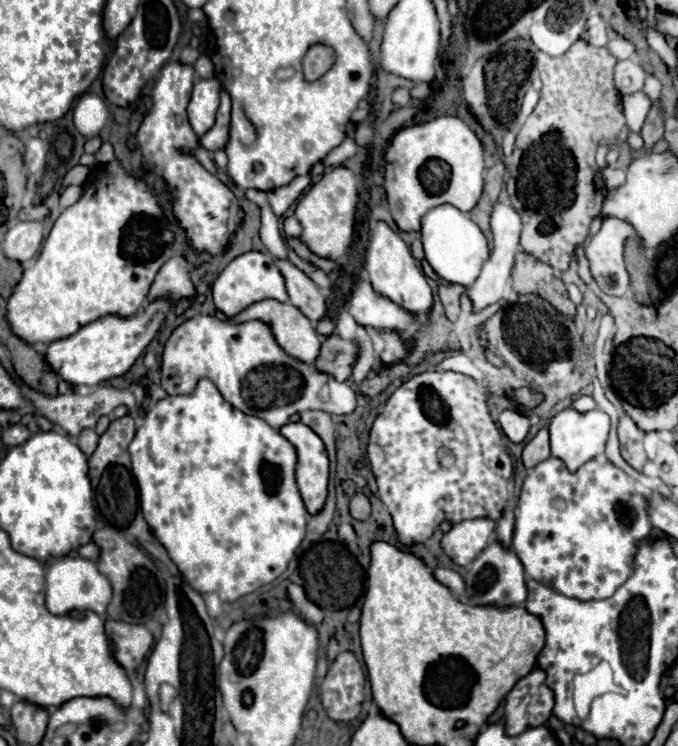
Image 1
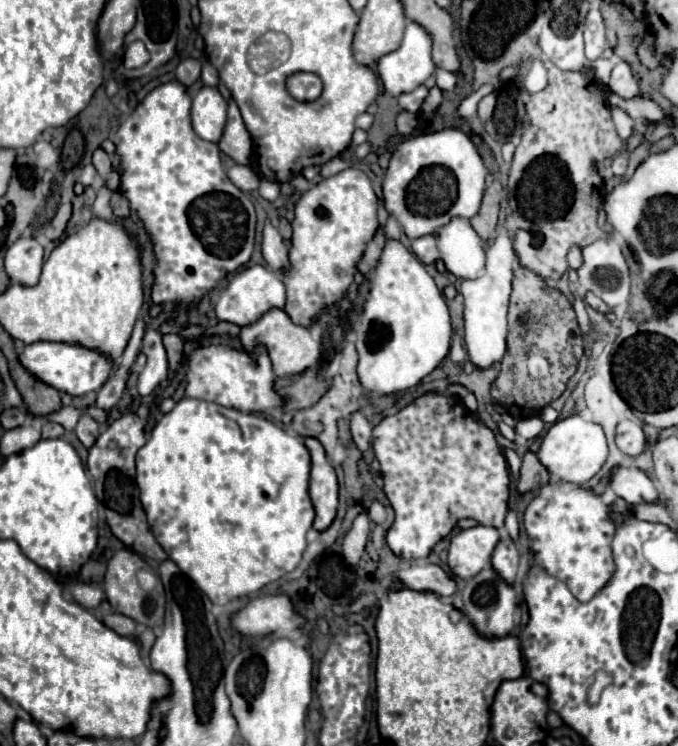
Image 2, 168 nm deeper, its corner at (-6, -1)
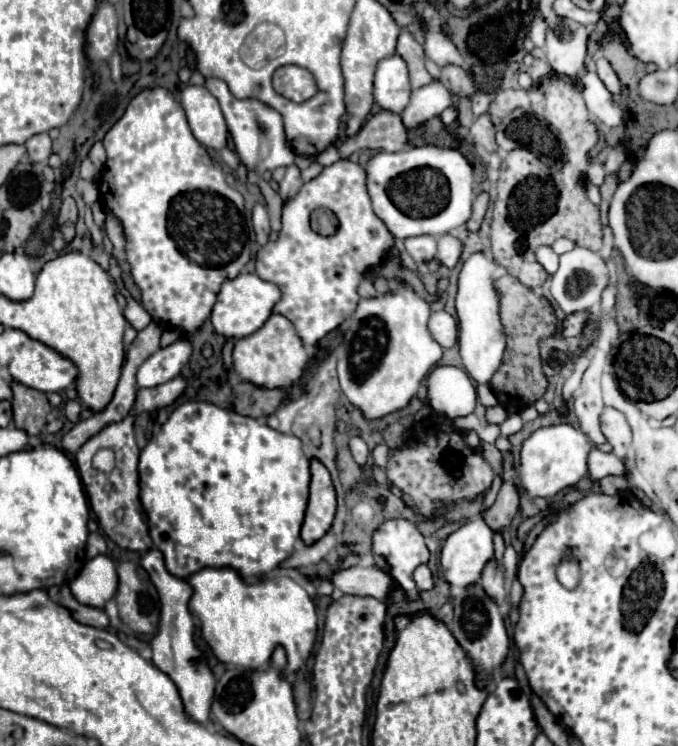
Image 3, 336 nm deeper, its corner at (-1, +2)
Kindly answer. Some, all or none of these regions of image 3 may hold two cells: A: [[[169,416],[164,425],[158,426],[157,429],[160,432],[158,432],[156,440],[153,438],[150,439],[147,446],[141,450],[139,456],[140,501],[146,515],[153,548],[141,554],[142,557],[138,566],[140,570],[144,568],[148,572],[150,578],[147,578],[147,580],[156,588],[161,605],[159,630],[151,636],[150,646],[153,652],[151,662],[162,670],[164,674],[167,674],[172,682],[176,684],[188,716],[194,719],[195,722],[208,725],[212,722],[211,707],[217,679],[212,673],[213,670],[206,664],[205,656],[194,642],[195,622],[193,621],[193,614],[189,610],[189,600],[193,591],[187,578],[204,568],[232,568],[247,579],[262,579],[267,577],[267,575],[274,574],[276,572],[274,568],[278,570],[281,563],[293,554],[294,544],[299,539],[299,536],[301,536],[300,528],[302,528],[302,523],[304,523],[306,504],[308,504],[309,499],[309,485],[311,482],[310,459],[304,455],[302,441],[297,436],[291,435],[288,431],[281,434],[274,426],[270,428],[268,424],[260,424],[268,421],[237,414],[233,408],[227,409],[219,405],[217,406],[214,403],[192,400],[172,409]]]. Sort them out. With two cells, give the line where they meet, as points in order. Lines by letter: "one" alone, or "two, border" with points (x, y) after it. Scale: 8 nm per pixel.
A: two, border (153, 547), (163, 556), (165, 566), (172, 573), (186, 579)

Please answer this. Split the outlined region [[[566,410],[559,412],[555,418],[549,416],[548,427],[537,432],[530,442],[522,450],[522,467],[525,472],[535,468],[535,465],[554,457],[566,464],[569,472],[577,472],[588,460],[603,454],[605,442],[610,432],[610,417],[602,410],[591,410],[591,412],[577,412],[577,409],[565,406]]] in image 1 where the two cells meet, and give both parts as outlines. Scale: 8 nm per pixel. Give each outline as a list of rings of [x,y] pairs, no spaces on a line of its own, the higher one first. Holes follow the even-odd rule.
[[[565,406],[566,410],[559,412],[555,418],[549,416],[548,432],[551,457],[558,458],[566,464],[569,472],[577,472],[588,460],[603,454],[605,442],[610,432],[610,417],[602,410],[577,412],[577,409]]]
[[[548,427],[537,432],[530,442],[527,442],[521,454],[522,467],[525,472],[535,468],[535,465],[551,457]]]

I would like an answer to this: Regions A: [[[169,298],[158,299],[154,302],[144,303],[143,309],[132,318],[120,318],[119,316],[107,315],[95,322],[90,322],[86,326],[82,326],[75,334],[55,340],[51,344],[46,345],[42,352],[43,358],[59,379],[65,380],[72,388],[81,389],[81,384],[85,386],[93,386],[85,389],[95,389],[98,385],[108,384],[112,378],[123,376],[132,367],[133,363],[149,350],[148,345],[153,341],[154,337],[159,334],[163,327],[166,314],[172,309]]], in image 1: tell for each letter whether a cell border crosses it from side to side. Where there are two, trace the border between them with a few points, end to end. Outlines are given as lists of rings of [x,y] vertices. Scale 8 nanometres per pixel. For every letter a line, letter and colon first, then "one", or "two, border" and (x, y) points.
A: one

